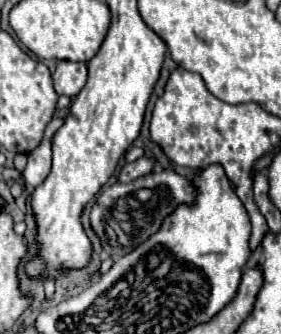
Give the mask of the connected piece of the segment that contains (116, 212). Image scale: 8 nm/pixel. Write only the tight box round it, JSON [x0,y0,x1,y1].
[91,170,195,258]

